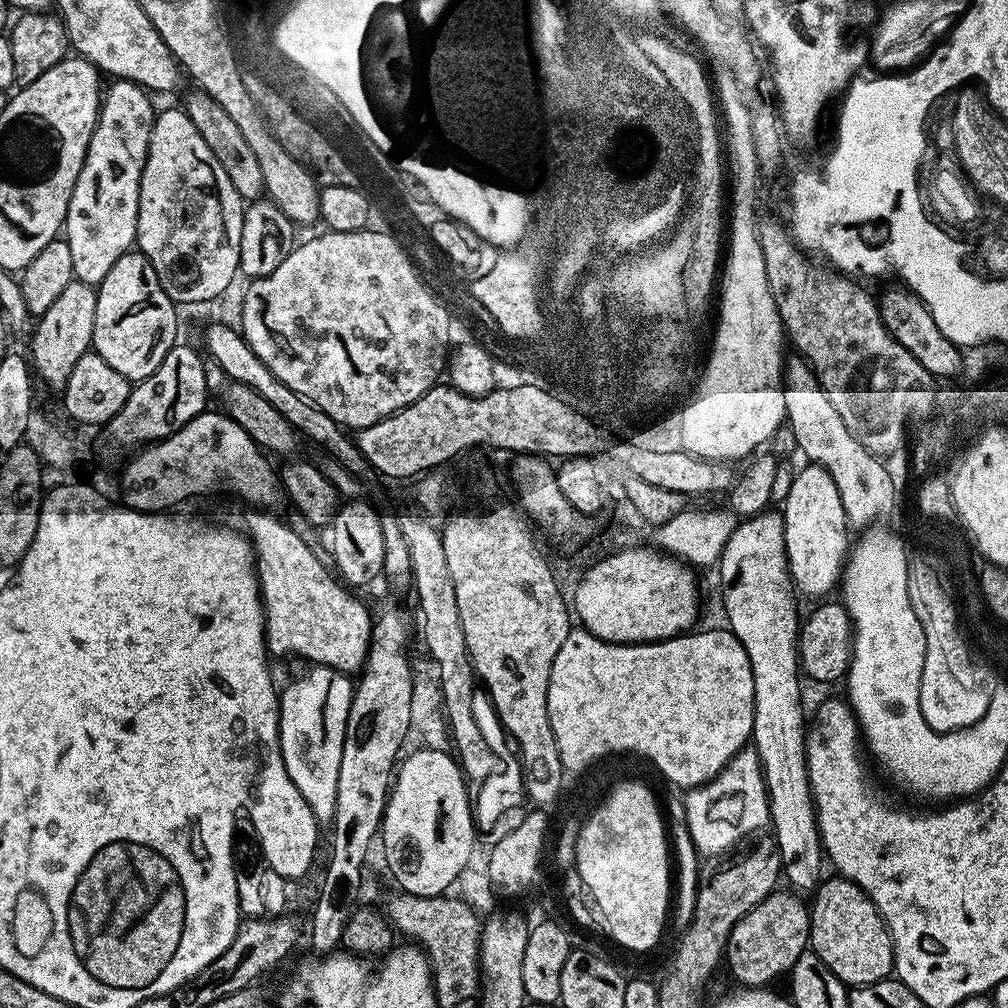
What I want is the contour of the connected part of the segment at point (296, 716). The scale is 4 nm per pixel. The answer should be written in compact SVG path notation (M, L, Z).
M312 666L309 669L293 684L285 688L283 685L279 693L280 753L290 782L298 786L298 794L306 798L317 822L328 826L335 816L340 760L354 684L345 673L332 668Z

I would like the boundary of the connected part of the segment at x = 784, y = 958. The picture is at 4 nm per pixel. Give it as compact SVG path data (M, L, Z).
M774 890L754 910L750 910L734 926L734 930L728 939L726 949L726 968L737 981L737 985L746 988L762 988L771 985L771 980L776 980L780 975L791 973L794 962L806 951L810 944L810 933L812 930L812 917L807 903L804 904L799 895L792 890Z

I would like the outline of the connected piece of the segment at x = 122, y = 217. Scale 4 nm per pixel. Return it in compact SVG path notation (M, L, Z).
M113 79L112 85L105 87L102 92L102 103L100 106L100 117L96 119L96 129L90 138L88 149L86 150L86 158L82 162L82 170L78 174L78 182L74 182L74 190L70 194L70 206L68 213L64 219L63 235L66 237L70 246L70 258L74 261L73 277L80 280L83 284L91 284L98 286L102 282L102 278L106 278L106 274L110 274L110 266L114 266L114 262L118 262L118 258L123 256L136 244L136 227L138 226L138 198L140 197L140 172L144 169L144 159L148 156L148 143L150 142L150 134L152 133L152 122L154 119L154 111L152 112L152 104L149 93L140 85L130 82L129 80Z

